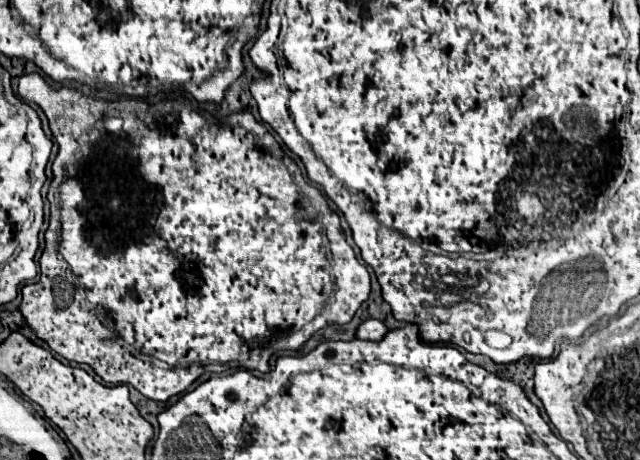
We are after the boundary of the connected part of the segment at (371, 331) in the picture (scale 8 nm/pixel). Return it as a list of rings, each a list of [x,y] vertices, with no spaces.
[[[366,320],[366,322],[358,328],[356,336],[362,338],[362,340],[382,340],[388,330],[390,330],[390,328],[388,328],[382,320]]]

